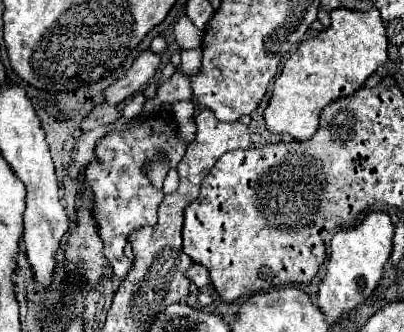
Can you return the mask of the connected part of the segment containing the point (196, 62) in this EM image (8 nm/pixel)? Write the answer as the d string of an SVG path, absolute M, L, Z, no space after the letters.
M196 48L196 50L182 50L180 72L184 76L192 76L194 72L198 72L200 64L202 64L202 52L200 52L200 48Z

